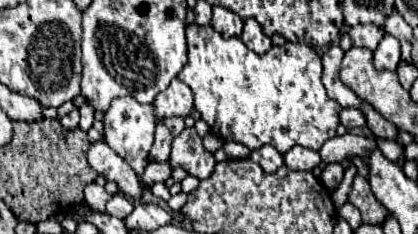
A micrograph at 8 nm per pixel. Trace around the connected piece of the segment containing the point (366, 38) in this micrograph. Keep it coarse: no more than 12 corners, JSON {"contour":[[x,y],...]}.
{"contour":[[356,25],[348,29],[354,47],[374,51],[384,37],[378,25]]}

